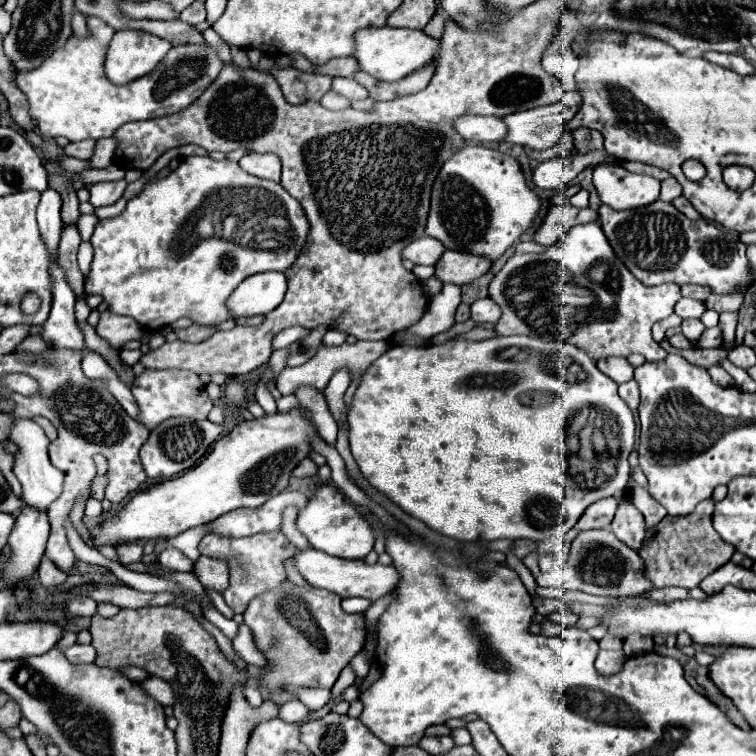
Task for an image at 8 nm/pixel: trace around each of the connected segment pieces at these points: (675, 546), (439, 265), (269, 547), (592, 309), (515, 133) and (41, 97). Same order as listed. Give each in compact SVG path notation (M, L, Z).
M704 500L704 504L698 504L692 514L678 518L666 516L656 528L652 528L650 536L644 540L644 546L638 552L646 568L644 578L648 578L656 588L662 586L696 588L708 574L724 566L732 558L734 548L724 540L720 540L720 536L712 528L712 512L714 502Z
M446 250L444 256L436 262L436 272L434 276L442 282L442 284L456 284L456 286L464 286L476 278L480 278L482 274L486 274L490 268L490 262L478 256L468 256L466 252L452 252Z
M260 532L244 538L206 534L200 542L200 554L226 558L230 562L230 586L226 588L224 598L232 610L244 612L252 598L268 590L274 590L278 588L278 584L286 582L286 570L282 562L284 558L290 558L296 554L296 546L282 532Z
M590 222L572 228L560 242L546 248L542 254L514 254L508 258L504 268L494 276L488 288L488 296L500 306L502 316L496 330L502 336L524 334L538 336L544 340L566 340L576 348L588 352L594 362L608 356L628 356L642 354L646 360L664 360L668 352L652 338L652 324L668 318L674 312L676 302L682 298L678 284L644 286L632 272L616 258L604 232L600 232L600 222Z
M566 92L564 98L556 104L510 114L504 118L508 126L506 142L528 146L534 150L552 148L560 140L560 134L564 132L566 124L576 116L578 110L580 94Z
M88 16L86 21L86 38L70 36L64 48L56 50L38 68L18 72L16 84L28 96L30 116L36 122L40 136L64 136L70 142L78 142L82 138L100 140L112 136L116 128L126 122L178 114L198 100L224 68L216 48L208 44L182 44L170 48L150 74L118 86L104 74L104 58L115 30L102 18Z

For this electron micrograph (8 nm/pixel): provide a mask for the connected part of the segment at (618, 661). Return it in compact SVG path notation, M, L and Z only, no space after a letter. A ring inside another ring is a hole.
M600 650L598 652L598 658L596 658L596 668L602 672L602 674L612 674L612 672L618 672L624 664L626 656L624 652L612 652L612 650Z

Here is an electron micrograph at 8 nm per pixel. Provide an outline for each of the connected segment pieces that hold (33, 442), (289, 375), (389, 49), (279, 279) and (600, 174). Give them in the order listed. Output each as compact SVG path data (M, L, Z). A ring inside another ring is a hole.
M16 418L10 428L8 428L8 440L16 444L18 452L14 454L14 466L12 472L16 474L16 478L22 484L22 500L38 510L48 510L48 506L60 496L62 492L62 480L64 476L52 466L50 458L48 458L48 436L44 434L44 430L30 418Z
M358 340L356 344L340 344L340 346L336 346L336 348L320 346L320 352L318 352L312 360L308 360L306 364L296 366L296 368L284 368L284 370L280 372L280 376L276 378L276 388L278 388L282 394L294 394L300 386L312 386L312 388L316 388L316 390L324 390L326 384L328 384L328 380L332 378L332 374L334 374L336 370L342 370L342 368L348 368L352 380L356 380L356 378L360 378L360 376L370 368L370 364L372 364L376 358L380 358L388 348L390 348L388 342L362 342L362 340Z
M364 28L356 32L356 54L354 58L360 64L360 70L368 72L380 82L396 82L412 72L418 72L420 68L432 64L438 58L440 40L424 34L422 30L410 30L410 28Z
M260 272L248 276L228 298L234 318L266 314L276 308L286 294L286 276L282 272Z
M620 164L594 168L594 186L604 204L616 210L652 204L660 194L660 180L648 174L634 174Z

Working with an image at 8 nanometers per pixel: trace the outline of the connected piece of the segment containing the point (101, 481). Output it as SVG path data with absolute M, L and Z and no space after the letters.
M96 476L90 484L90 496L96 500L104 498L104 484L106 484L106 476Z

